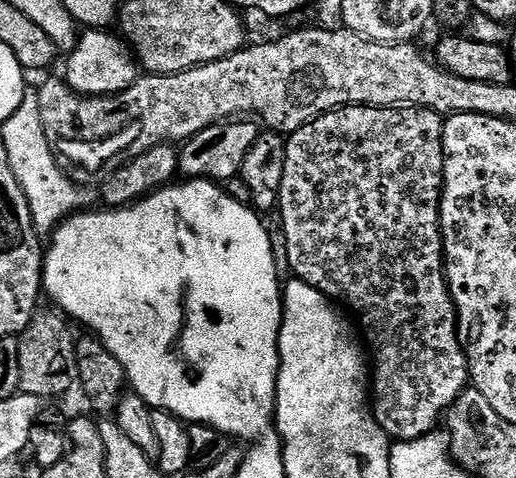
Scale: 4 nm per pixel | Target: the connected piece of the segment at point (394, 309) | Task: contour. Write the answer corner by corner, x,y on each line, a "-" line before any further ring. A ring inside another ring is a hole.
348,105
342,109
335,109
331,113
324,113
318,117
316,121
311,121
307,125
300,127
296,133
290,134
286,138
287,154
285,155
285,179
281,179
281,191
279,192
279,204
277,211
284,221
284,229
288,240
289,263
291,264
291,272
298,280
309,283
313,287
321,290
325,296
331,298
336,303
348,305
346,308
357,318
358,328
361,330
362,336
365,338
366,344
375,348
375,357
373,353
373,408
375,410
375,418
377,423
385,430
387,436
392,442
412,441
418,437
423,437
426,433
436,432
435,425
444,420
445,414
468,388
469,374
467,372
467,351
465,348
464,338
459,331
459,317
455,314
455,301
451,298
451,291
447,287
447,275
445,272
445,262
443,260
443,228
439,226
439,204
443,202
443,123
444,118
440,114
434,113
431,109
420,109
418,107
372,107
370,105

